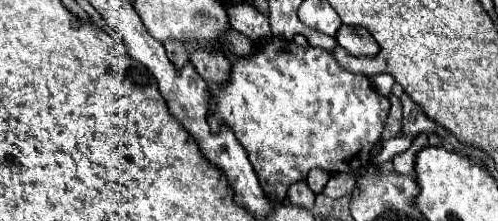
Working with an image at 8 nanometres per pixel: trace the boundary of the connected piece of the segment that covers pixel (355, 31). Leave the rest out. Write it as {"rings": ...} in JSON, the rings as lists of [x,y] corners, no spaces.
{"rings":[[[341,25],[337,31],[337,43],[355,57],[375,57],[379,53],[379,45],[365,27]]]}

